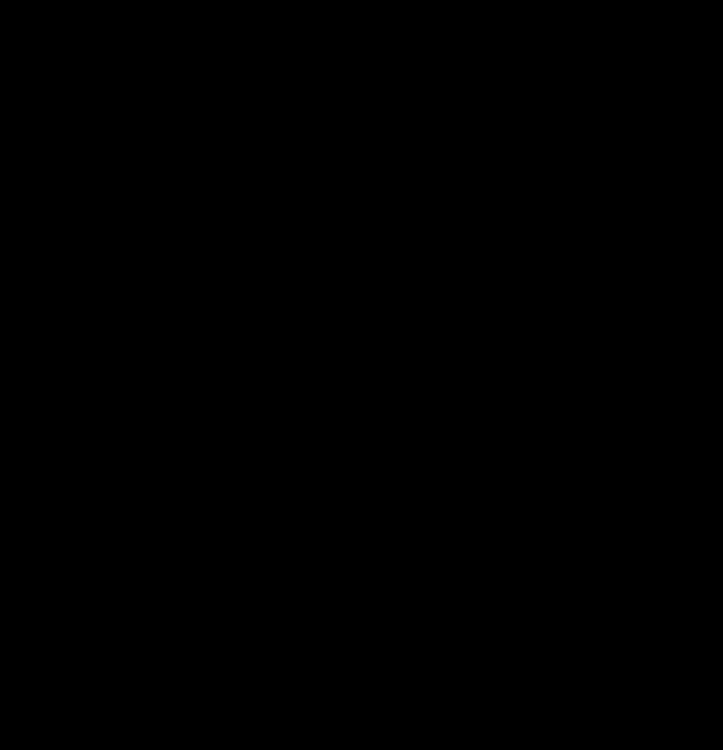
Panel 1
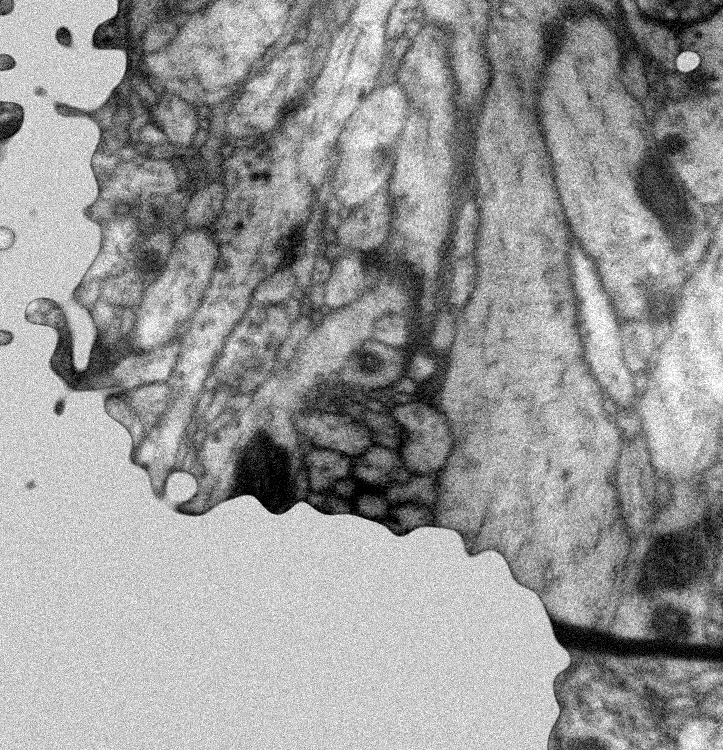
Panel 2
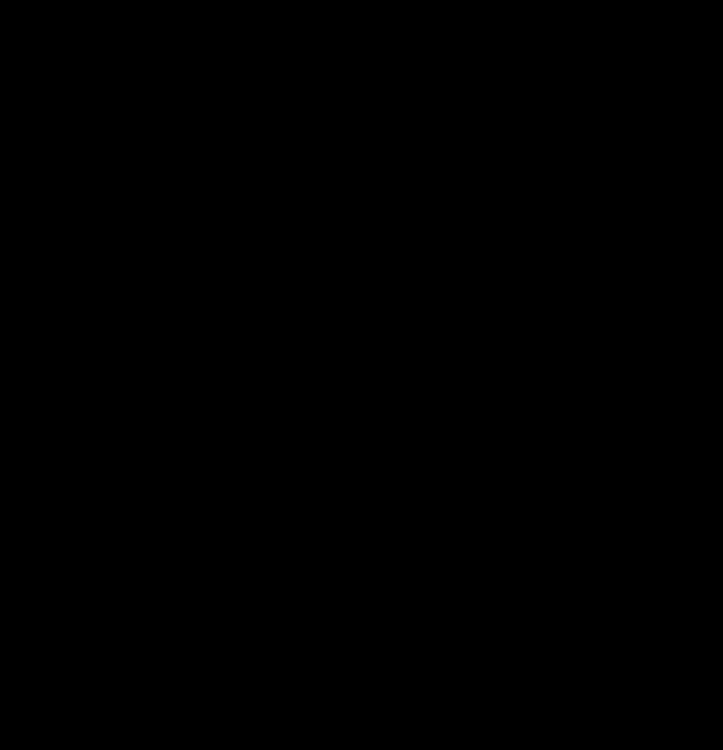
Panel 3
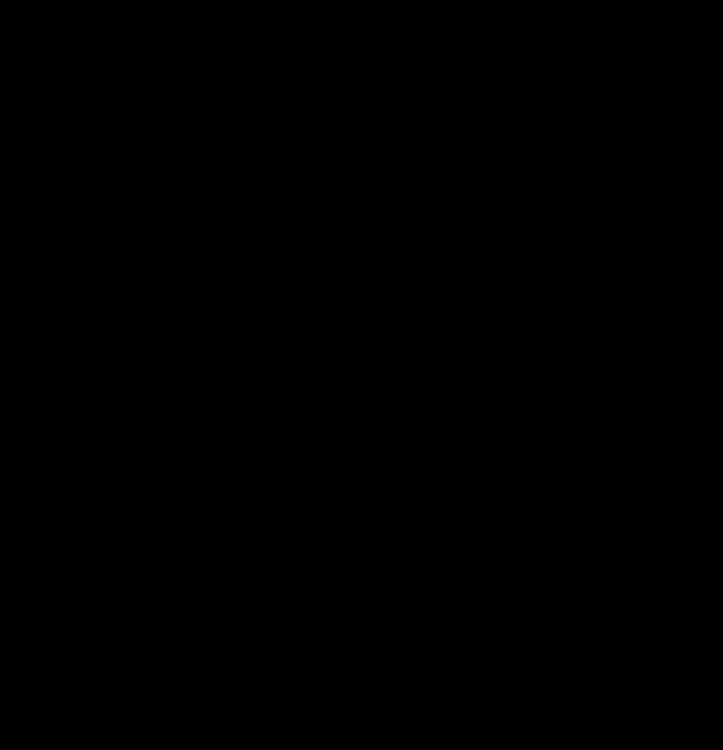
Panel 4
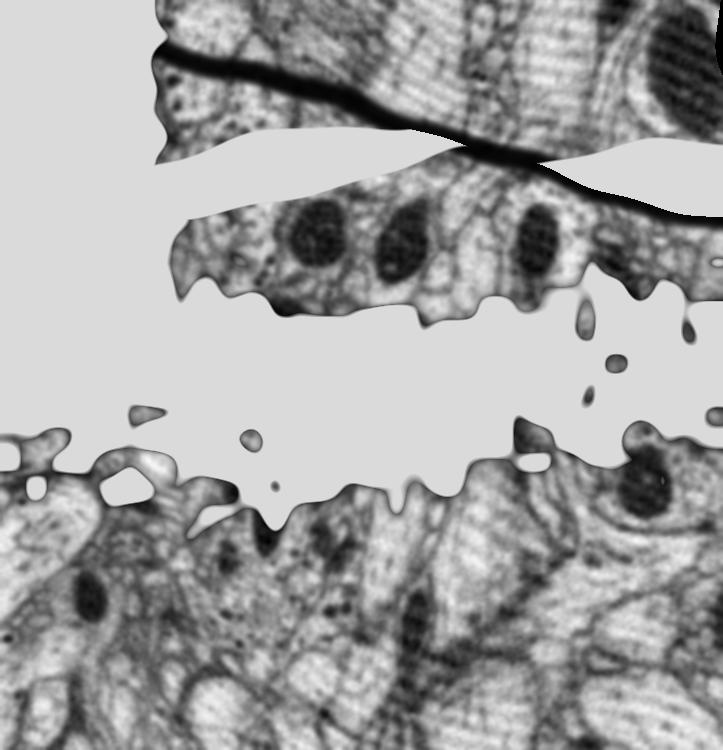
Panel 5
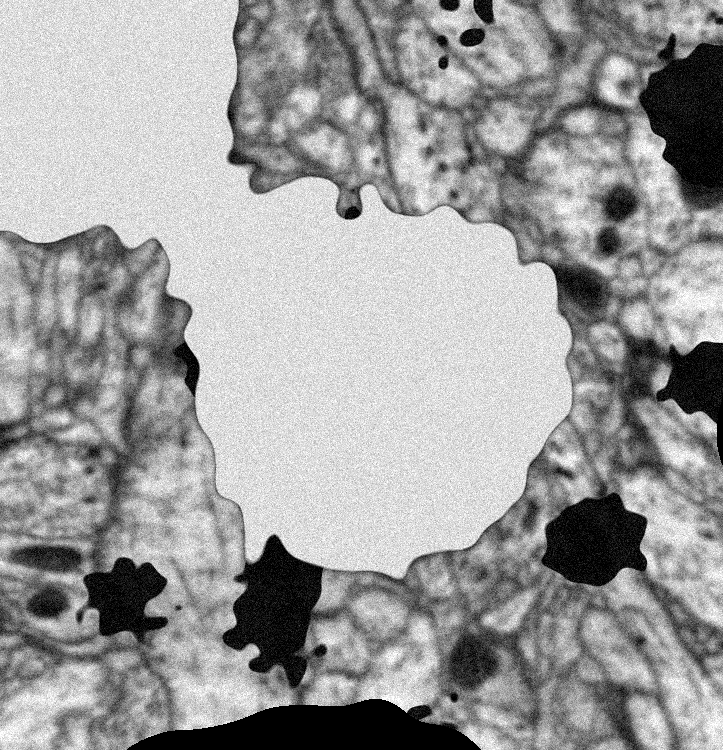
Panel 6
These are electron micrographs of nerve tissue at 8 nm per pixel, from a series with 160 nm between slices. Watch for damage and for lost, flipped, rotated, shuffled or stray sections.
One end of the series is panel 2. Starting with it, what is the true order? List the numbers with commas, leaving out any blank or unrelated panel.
2, 6, 5

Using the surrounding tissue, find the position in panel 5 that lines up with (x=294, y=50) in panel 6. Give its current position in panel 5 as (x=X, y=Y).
(x=411, y=97)

